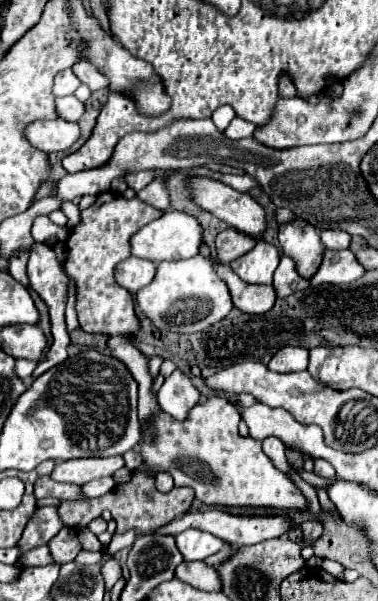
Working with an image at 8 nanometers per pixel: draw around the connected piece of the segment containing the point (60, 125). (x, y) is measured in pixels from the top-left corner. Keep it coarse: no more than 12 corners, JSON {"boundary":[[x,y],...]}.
{"boundary":[[63,119],[35,121],[25,137],[43,153],[65,151],[79,125]]}

